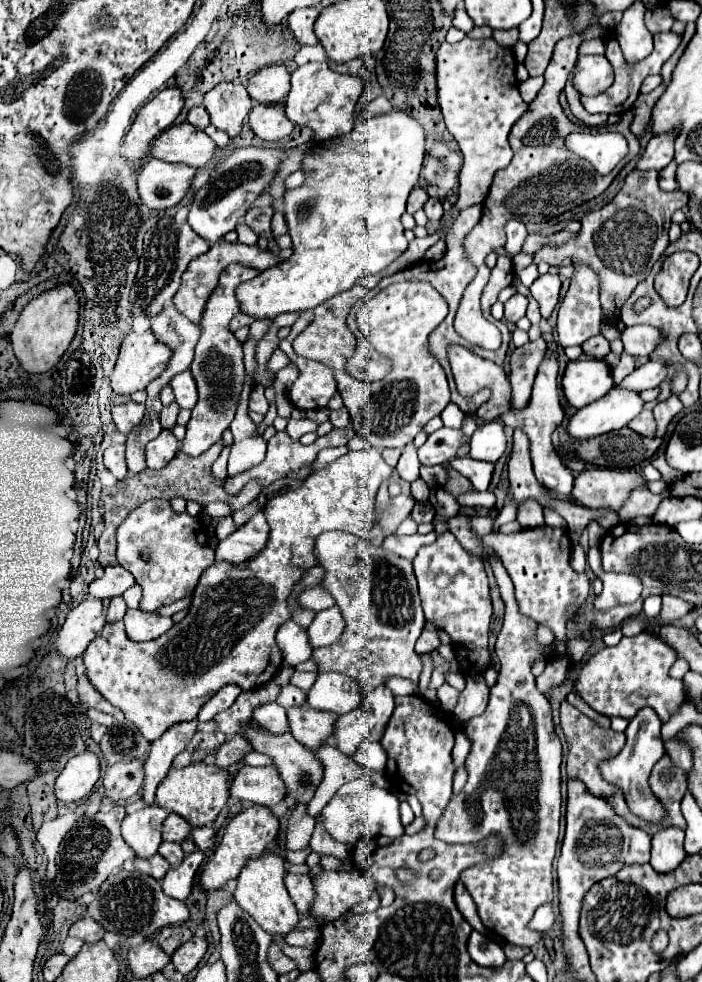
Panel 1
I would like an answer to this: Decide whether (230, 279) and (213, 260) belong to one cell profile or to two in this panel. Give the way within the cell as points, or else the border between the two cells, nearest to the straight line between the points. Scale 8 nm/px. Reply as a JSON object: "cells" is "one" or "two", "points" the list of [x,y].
{"cells":"two","points":[[199,325],[204,316],[208,299],[218,286],[220,275],[229,266],[240,264],[244,267],[257,269],[259,272]]}

